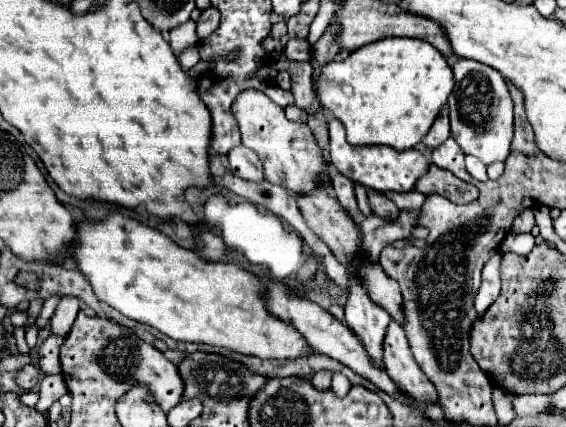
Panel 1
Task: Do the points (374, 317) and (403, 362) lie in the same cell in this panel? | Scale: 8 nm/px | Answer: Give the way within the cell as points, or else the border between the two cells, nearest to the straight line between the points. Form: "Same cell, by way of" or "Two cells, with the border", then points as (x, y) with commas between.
Two cells, with the border (384, 368), (384, 338), (387, 334), (388, 326), (390, 325), (390, 322), (392, 320)

